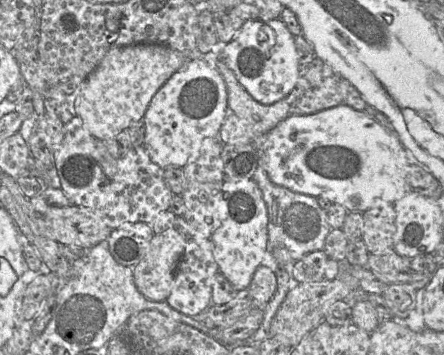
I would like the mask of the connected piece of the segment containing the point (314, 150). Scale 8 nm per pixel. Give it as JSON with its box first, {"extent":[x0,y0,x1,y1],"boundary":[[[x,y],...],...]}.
{"extent":[261,103,411,212],"boundary":[[[342,103],[332,108],[324,109],[313,114],[291,114],[278,123],[272,130],[261,138],[261,154],[264,154],[264,166],[269,179],[276,185],[288,188],[294,192],[310,195],[315,198],[324,197],[333,203],[342,205],[349,212],[365,212],[376,199],[394,204],[406,193],[407,167],[411,165],[404,147],[393,131],[390,131],[371,118],[364,110],[355,110],[351,106]]]}

